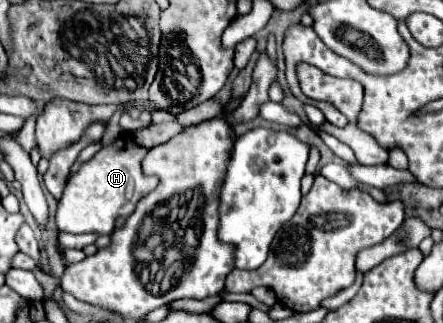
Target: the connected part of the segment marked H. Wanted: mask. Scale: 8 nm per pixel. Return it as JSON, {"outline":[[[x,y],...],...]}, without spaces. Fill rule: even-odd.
{"outline":[[[121,135],[115,143],[97,151],[81,169],[67,181],[65,191],[57,203],[55,223],[67,233],[97,233],[109,235],[117,217],[127,217],[141,195],[147,195],[157,185],[157,179],[145,177],[141,171],[141,159],[147,149],[133,143],[131,135]]]}

